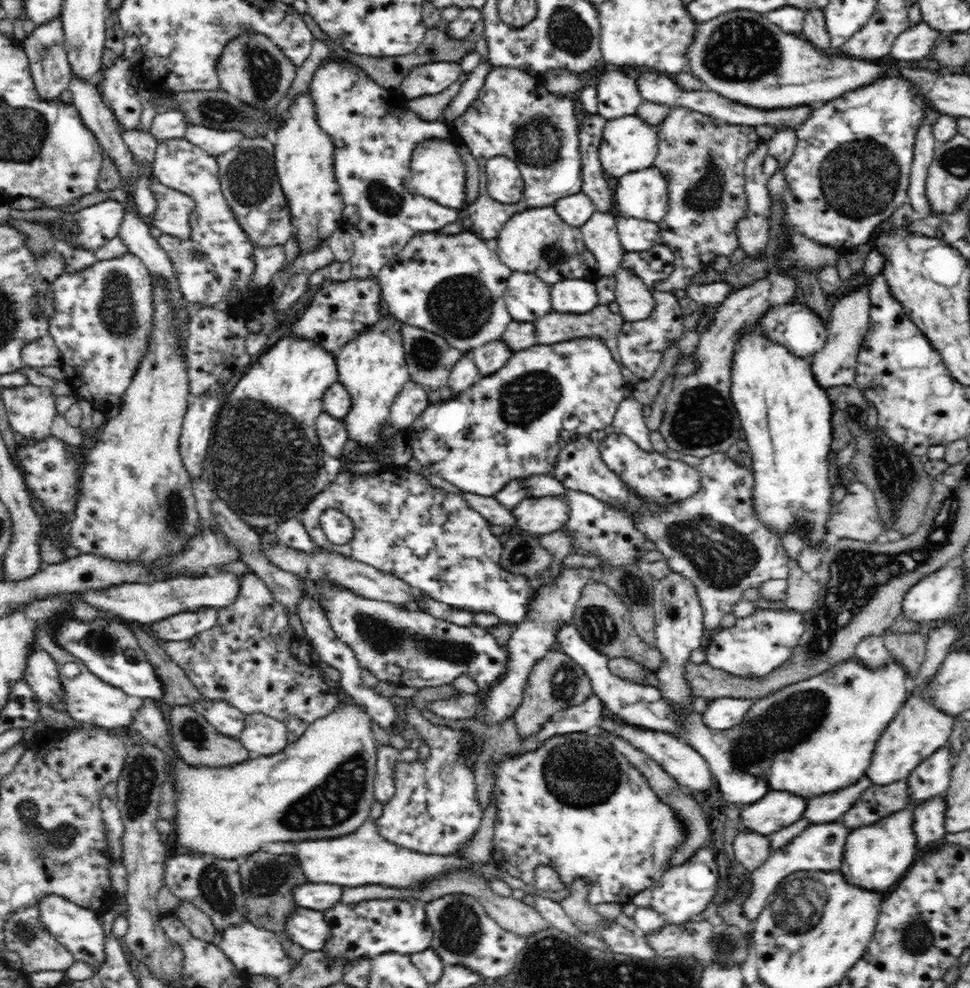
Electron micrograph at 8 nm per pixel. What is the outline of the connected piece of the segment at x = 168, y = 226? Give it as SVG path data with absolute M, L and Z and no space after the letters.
M157 180L149 186L149 189L157 198L157 209L152 213L151 226L162 230L164 237L170 234L186 240L190 236L188 218L193 211L191 198L164 186Z

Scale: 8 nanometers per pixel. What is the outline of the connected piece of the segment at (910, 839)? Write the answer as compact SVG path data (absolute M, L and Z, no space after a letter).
M902 810L874 824L851 830L846 842L842 859L842 876L854 887L888 894L914 862L916 856L916 835L912 831L913 810Z

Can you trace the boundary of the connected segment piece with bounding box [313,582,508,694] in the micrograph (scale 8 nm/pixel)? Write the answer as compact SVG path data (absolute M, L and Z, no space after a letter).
M330 582L313 583L323 590L321 608L335 630L336 636L351 646L362 668L369 668L379 680L385 680L396 686L418 687L442 686L453 682L460 674L469 675L478 683L480 694L484 693L506 669L508 653L500 647L496 639L482 625L460 626L433 617L424 611L402 609L402 606L381 600L368 600Z

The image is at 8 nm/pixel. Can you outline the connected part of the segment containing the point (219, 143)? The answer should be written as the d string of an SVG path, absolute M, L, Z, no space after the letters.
M186 124L185 139L205 150L210 156L217 157L231 151L245 139L243 132L237 130L214 130L207 126Z

